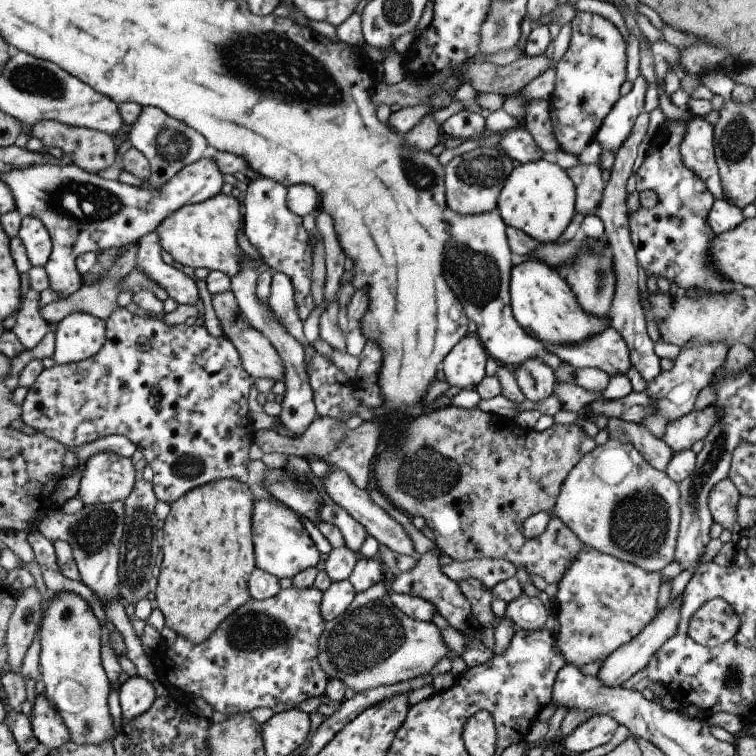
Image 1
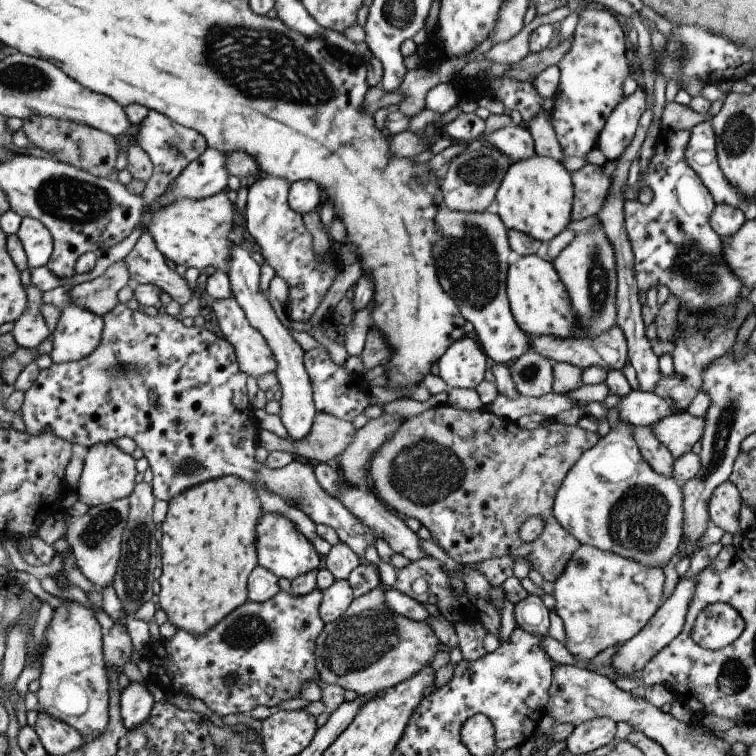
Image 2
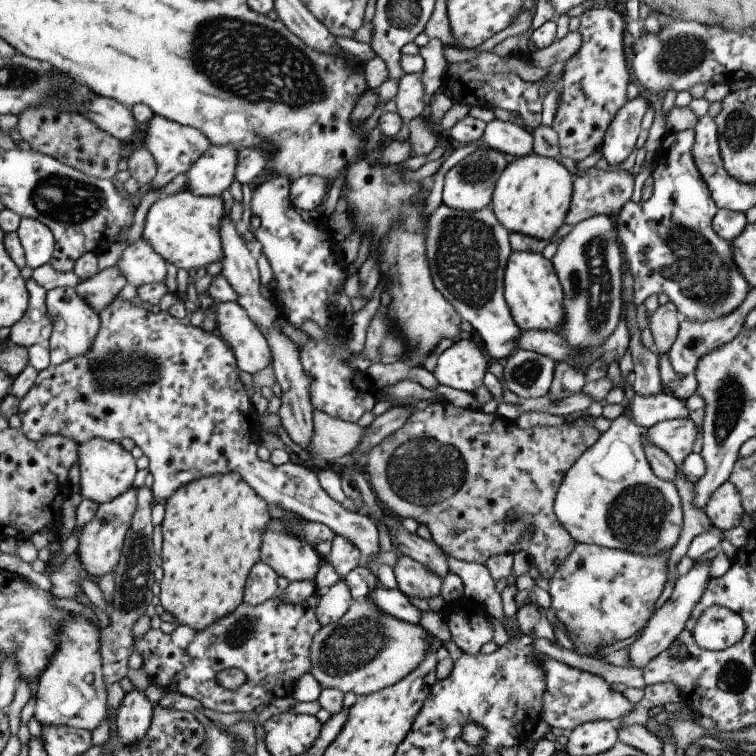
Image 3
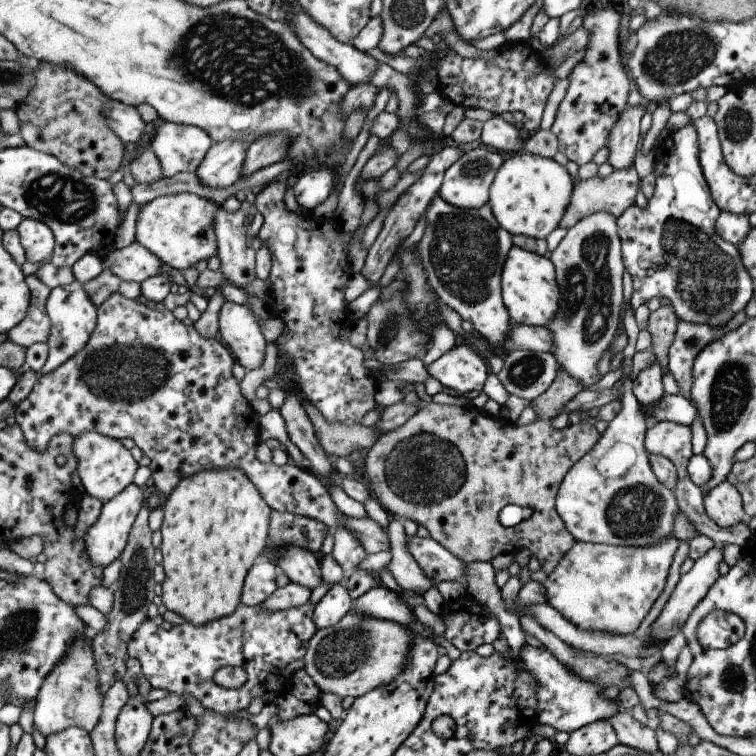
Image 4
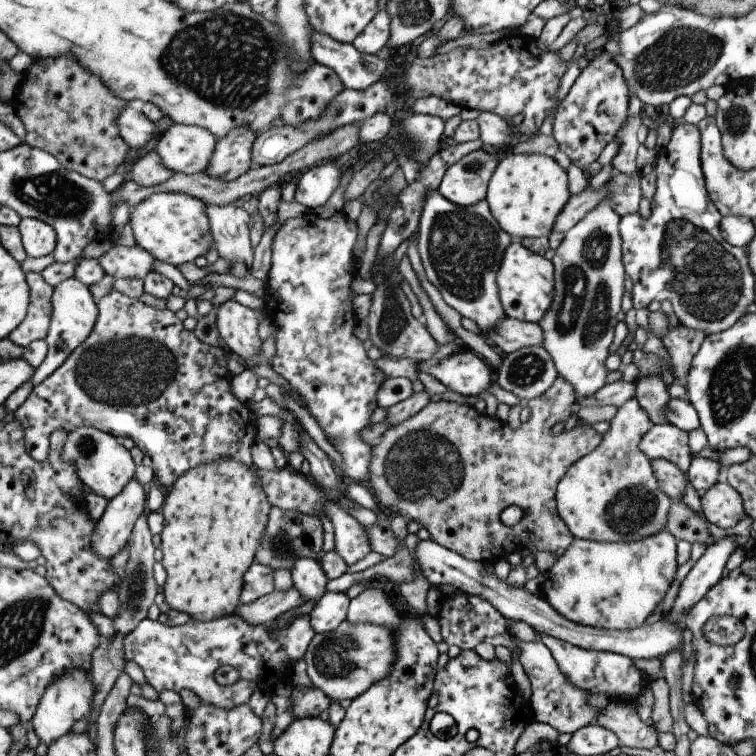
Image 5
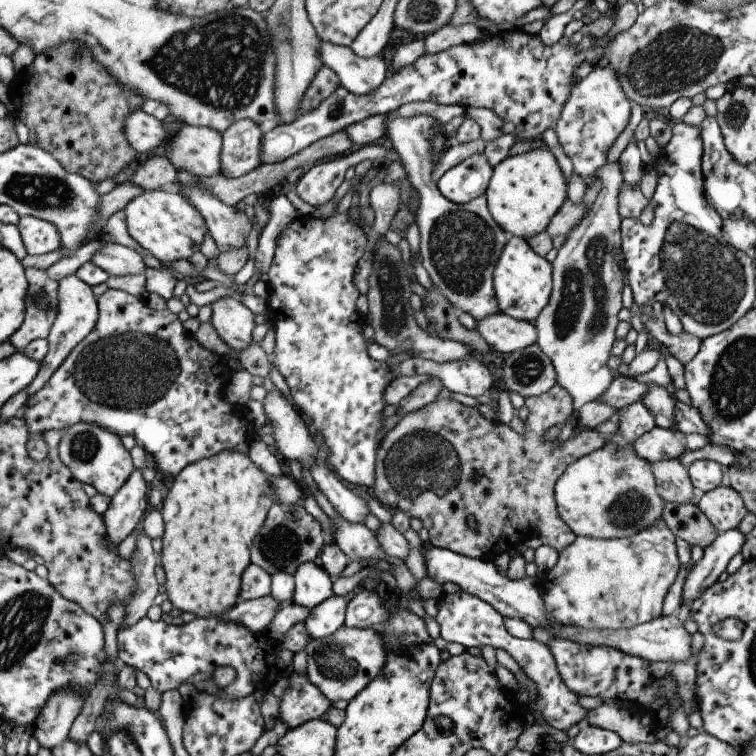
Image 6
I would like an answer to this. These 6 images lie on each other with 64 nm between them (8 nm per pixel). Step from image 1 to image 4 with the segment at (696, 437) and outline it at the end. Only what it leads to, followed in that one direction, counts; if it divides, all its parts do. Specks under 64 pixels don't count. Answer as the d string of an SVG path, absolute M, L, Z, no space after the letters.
M671 421L658 422L656 425L650 426L645 435L644 447L648 454L661 455L668 458L674 467L676 468L678 479L675 489L673 490L674 495L677 499L679 511L684 514L685 520L691 525L691 528L700 535L705 535L710 538L714 544L723 546L727 544L737 544L741 548L744 547L747 542L752 538L751 530L747 523L741 523L734 527L718 527L705 512L703 506L703 492L692 483L690 480L687 465L690 458L695 455L692 449L691 439L691 426L685 426L677 424Z

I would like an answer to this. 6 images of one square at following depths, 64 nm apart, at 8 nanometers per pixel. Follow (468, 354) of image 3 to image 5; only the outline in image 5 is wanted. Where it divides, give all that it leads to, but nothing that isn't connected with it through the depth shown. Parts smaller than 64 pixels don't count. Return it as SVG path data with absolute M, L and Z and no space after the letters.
M463 347L462 352L452 354L444 360L420 361L418 371L432 375L448 390L465 397L486 392L493 382L484 358L466 347Z

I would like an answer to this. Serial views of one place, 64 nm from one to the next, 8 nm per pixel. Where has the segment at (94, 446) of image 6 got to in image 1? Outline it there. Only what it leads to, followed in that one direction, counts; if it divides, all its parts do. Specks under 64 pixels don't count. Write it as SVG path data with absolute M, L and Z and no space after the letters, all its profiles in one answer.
M114 451L98 452L88 458L82 476L80 476L80 489L77 497L84 505L96 505L124 501L132 493L135 486L136 472L130 458L118 456Z

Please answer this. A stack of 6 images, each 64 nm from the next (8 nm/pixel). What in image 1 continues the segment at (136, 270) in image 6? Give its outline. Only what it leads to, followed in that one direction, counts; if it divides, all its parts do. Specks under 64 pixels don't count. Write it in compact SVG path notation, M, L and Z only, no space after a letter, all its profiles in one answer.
M157 232L142 236L138 243L136 252L136 266L140 272L144 272L150 280L154 280L158 286L162 286L168 297L172 298L178 305L194 304L199 300L196 279L186 276L172 265L169 266L162 260L162 248Z

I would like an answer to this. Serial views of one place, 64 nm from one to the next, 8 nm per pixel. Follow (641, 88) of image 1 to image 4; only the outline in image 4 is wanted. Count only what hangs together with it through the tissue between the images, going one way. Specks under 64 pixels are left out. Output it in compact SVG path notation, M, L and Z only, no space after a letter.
M641 103L639 106L630 106L626 108L619 117L619 120L614 126L610 136L608 136L606 148L610 151L608 154L608 163L614 167L614 169L629 169L635 160L635 155L638 151L638 141L641 135L641 121L645 114L644 105Z

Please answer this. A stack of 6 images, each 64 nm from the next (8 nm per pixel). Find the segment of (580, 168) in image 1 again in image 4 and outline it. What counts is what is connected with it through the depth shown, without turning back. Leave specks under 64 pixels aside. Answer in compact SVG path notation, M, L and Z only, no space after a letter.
M634 168L614 169L614 172L606 176L606 178L594 176L594 178L588 178L588 180L580 180L580 182L573 186L570 205L567 207L559 227L573 228L585 217L601 211L618 219L630 206L635 205L640 182L640 176L638 176L638 172Z

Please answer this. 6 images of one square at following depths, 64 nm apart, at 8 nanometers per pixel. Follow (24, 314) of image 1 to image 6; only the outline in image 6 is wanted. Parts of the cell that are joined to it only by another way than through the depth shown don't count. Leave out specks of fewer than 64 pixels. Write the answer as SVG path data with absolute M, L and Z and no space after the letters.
M27 268L28 281L26 312L24 322L9 341L18 351L23 351L32 340L46 338L57 313L57 290L59 282L52 280L45 270Z

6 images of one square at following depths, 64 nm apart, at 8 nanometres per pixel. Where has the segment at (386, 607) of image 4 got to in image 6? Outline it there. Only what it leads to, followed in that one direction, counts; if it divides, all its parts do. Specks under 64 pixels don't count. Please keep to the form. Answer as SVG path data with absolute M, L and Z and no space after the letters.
M363 590L347 602L344 613L345 625L350 628L375 627L384 624L391 616L390 611L375 591Z

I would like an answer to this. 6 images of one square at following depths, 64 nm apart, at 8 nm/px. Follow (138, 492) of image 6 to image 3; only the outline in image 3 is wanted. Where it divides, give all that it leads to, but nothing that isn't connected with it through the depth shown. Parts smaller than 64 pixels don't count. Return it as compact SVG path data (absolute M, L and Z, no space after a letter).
M128 488L127 492L120 494L116 499L100 504L94 518L80 532L78 532L78 549L76 555L80 558L84 570L101 579L104 574L110 574L117 568L123 543L132 524L132 516L136 512L137 506L137 488Z

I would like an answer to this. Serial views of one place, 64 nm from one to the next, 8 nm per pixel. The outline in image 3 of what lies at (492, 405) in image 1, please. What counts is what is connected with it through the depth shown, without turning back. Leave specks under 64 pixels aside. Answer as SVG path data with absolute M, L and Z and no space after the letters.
M581 393L568 396L568 398L560 398L557 403L552 402L552 398L545 395L539 398L520 398L516 404L508 404L508 402L505 401L500 402L498 403L496 414L501 418L514 421L516 421L521 414L528 414L528 412L555 413L558 416L566 418L574 412L582 412L585 409L588 410L594 402L598 402L603 406L607 404L605 399L594 400L594 398L590 398L590 396Z

